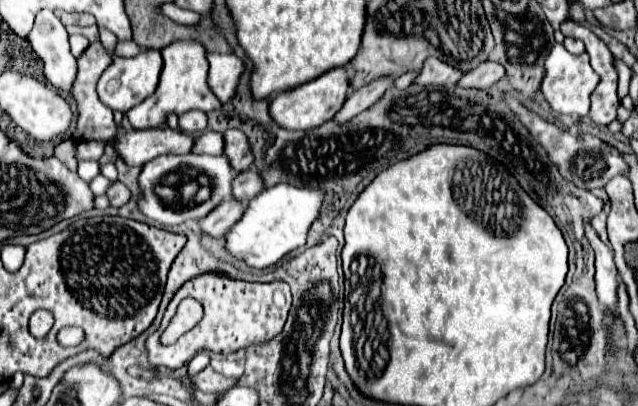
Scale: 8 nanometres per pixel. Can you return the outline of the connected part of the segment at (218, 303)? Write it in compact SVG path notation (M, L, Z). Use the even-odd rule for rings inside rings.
M205 273L198 275L198 279L186 281L170 301L164 319L160 327L148 335L146 339L146 351L148 351L148 363L156 367L168 367L168 369L178 369L188 365L193 357L196 357L201 349L209 349L216 353L234 353L238 349L246 349L250 345L262 345L274 335L278 335L286 323L286 315L290 311L292 297L290 297L290 285L286 281L272 281L272 283L248 283L248 281L238 281L230 279L222 273ZM186 297L194 297L204 307L204 319L186 333L182 335L174 345L160 345L158 339L162 331L168 327L172 315L176 313L176 307Z

